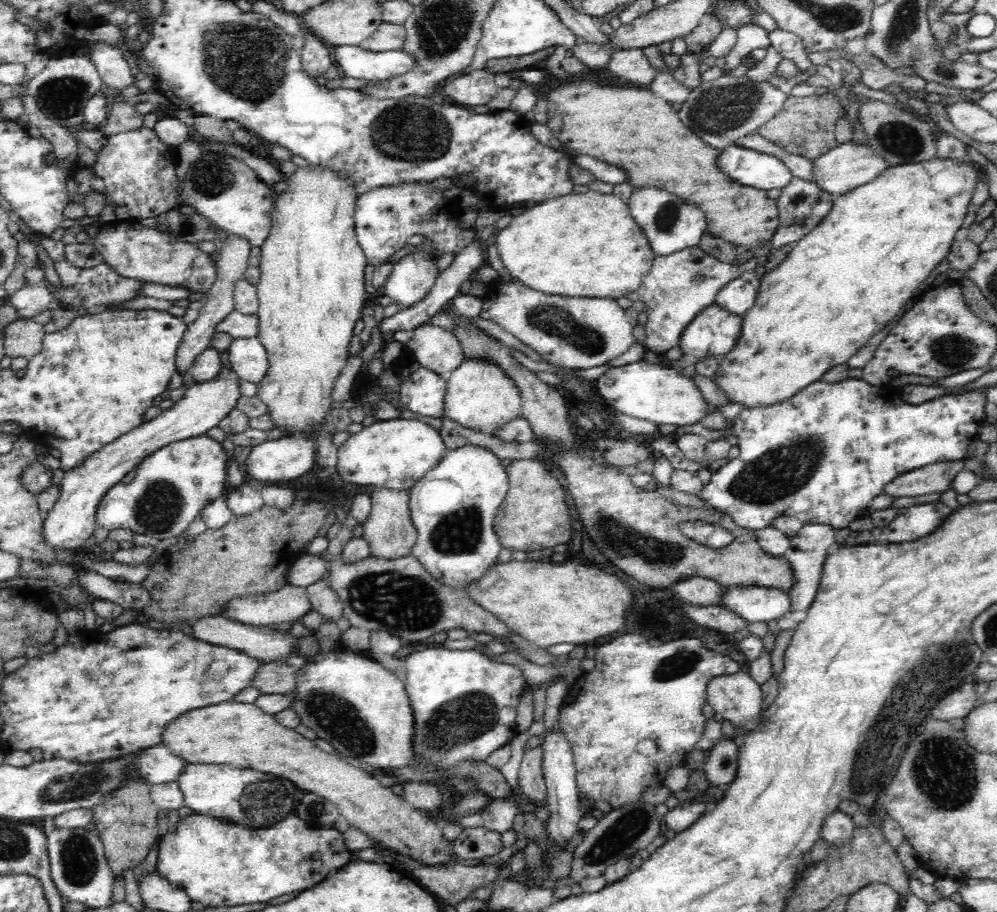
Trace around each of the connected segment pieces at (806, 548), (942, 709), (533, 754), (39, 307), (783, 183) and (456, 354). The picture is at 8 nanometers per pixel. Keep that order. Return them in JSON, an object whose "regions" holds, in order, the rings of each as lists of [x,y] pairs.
{"regions":[[[[803,524],[802,529],[790,539],[790,548],[785,553],[788,563],[796,572],[797,581],[795,588],[789,593],[792,601],[792,612],[807,612],[818,594],[824,562],[830,551],[836,546],[834,528],[828,524]]],[[[960,683],[956,690],[944,695],[930,710],[930,716],[943,721],[964,718],[978,698],[976,683]]],[[[541,744],[525,750],[518,778],[515,780],[519,786],[522,786],[524,795],[531,801],[532,807],[547,808],[547,788],[542,768],[543,758],[544,749],[541,748]]],[[[26,284],[9,297],[10,304],[17,311],[19,319],[32,319],[40,312],[56,308],[52,292],[44,284]]],[[[736,144],[720,149],[718,163],[725,176],[763,191],[785,188],[794,178],[780,159]]],[[[434,325],[416,327],[406,348],[415,362],[441,376],[449,375],[466,357],[458,337]]]]}

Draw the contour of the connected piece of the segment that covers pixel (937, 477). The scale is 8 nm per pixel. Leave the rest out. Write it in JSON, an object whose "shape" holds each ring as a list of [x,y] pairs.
{"shape":[[[936,461],[919,469],[900,474],[884,486],[883,492],[893,497],[922,496],[922,494],[943,493],[952,489],[952,480],[964,470],[962,461]]]}

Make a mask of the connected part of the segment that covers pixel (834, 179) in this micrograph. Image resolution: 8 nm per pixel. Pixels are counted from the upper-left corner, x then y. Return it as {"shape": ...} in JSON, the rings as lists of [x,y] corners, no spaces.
{"shape":[[[854,141],[840,143],[812,160],[814,182],[820,189],[824,189],[824,192],[833,196],[846,194],[850,189],[868,184],[887,168],[886,161],[876,152],[870,143],[857,144]]]}

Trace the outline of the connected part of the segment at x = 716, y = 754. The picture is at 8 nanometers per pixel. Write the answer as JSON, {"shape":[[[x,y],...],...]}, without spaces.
{"shape":[[[724,735],[709,748],[703,764],[709,786],[729,785],[734,780],[738,766],[738,749],[738,742],[724,738]]]}

